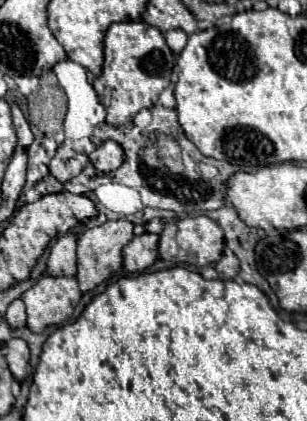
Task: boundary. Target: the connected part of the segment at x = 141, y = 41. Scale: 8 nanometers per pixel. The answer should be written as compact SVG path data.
M120 22L112 24L104 38L104 68L94 80L94 90L102 106L106 108L106 122L112 126L130 124L132 118L144 110L152 108L162 90L170 84L174 54L166 40L162 42L162 32L146 22Z

